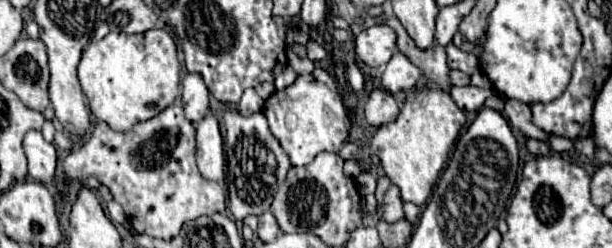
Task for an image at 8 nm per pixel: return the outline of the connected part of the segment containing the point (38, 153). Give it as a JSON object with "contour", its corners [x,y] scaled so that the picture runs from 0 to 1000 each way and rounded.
{"contour":[[[51,524],[38,565],[47,645],[47,702],[64,734],[80,734],[90,710],[90,581],[77,573],[67,524]]]}

